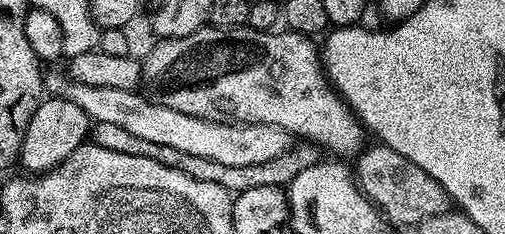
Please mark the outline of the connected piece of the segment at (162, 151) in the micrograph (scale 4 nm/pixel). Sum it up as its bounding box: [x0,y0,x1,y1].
[88,122,296,195]

